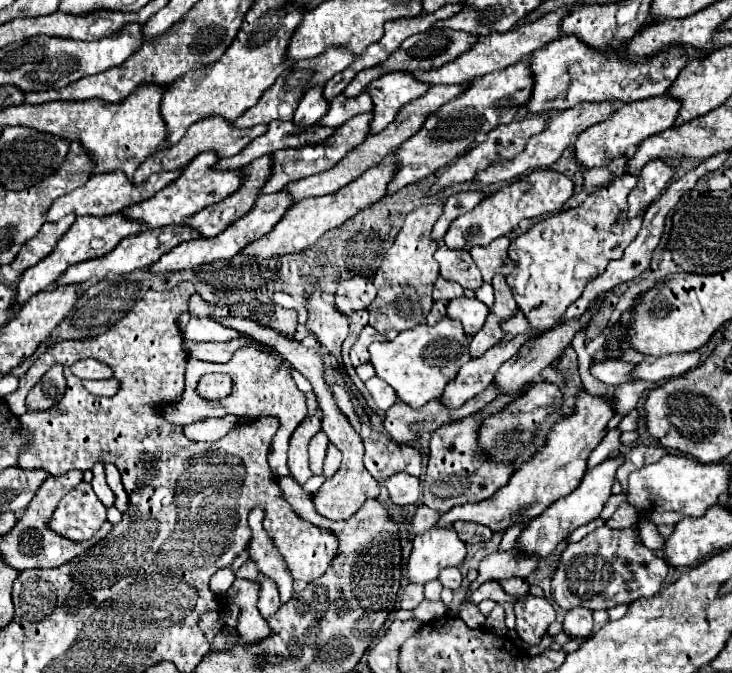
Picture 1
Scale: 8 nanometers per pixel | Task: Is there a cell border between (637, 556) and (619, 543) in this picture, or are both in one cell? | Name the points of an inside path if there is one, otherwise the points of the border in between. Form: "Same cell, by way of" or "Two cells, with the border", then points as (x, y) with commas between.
Same cell, by way of (627, 551)

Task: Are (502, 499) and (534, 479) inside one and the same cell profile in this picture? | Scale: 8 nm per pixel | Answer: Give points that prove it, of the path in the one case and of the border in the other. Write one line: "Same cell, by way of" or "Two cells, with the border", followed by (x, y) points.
Same cell, by way of (522, 495)

